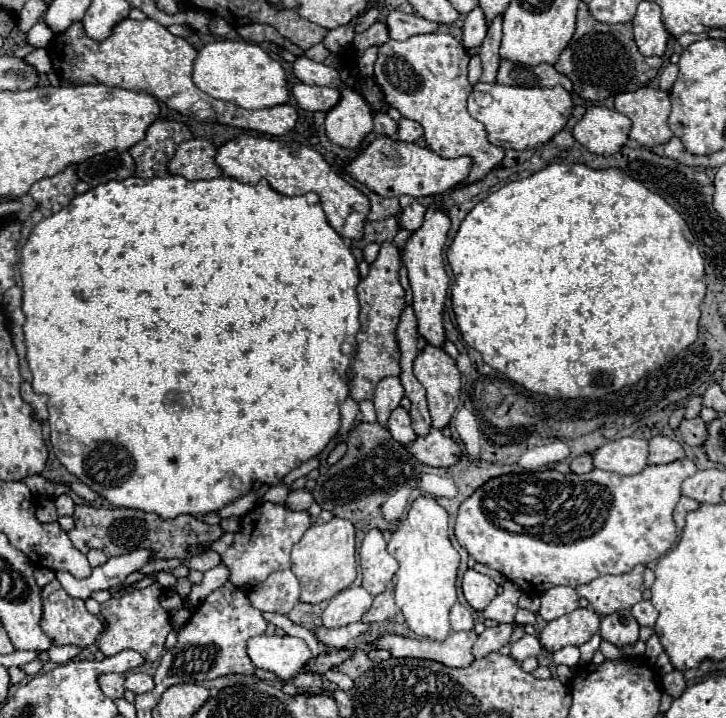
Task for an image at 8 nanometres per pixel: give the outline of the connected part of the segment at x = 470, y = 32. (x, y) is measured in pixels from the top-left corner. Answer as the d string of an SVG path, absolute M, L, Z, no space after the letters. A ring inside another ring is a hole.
M477 6L473 8L467 18L465 18L465 26L463 26L463 46L465 48L473 48L479 46L487 34L487 18L483 14L483 8Z

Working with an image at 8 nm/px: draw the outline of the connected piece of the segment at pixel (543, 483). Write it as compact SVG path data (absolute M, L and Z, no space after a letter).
M681 458L677 462L669 462L669 464L661 464L661 466L647 466L643 468L639 474L633 476L621 476L615 472L607 472L607 470L591 470L587 474L561 474L557 470L545 470L545 472L521 472L521 474L505 474L505 476L497 476L487 480L481 488L477 488L461 506L459 506L459 516L455 522L455 538L461 544L461 548L465 548L469 552L471 558L475 558L475 562L481 562L489 568L499 570L507 580L515 582L523 594L529 596L541 596L545 590L553 588L553 586L571 586L577 588L581 584L589 584L595 578L603 576L603 574L625 574L629 570L633 570L639 564L651 564L653 560L659 560L661 556L665 556L671 546L677 540L677 528L673 522L673 508L681 498L681 482L689 476L697 474L697 466L693 460L689 458Z

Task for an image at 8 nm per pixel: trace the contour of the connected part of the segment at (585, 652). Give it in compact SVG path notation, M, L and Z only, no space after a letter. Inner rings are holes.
M595 634L589 642L585 642L585 644L579 648L579 650L581 650L581 664L591 662L591 658L593 658L595 650L599 648L599 642L601 642L601 636L599 636L599 634Z

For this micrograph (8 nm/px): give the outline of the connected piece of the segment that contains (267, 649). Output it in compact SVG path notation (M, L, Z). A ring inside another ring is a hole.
M261 634L247 640L247 654L257 668L271 670L281 678L293 678L311 658L311 650L301 638Z

